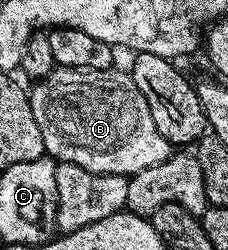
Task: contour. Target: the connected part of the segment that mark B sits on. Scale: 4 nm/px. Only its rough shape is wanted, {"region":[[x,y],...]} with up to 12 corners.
{"region":[[128,72],[28,90],[48,156],[120,177],[171,146]]}

